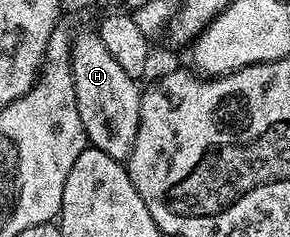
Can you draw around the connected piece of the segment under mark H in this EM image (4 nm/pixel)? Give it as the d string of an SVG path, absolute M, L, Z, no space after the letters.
M94 31L77 34L72 41L71 71L77 95L78 115L87 141L94 148L119 161L126 161L136 142L140 124L142 89L138 81L122 70Z

